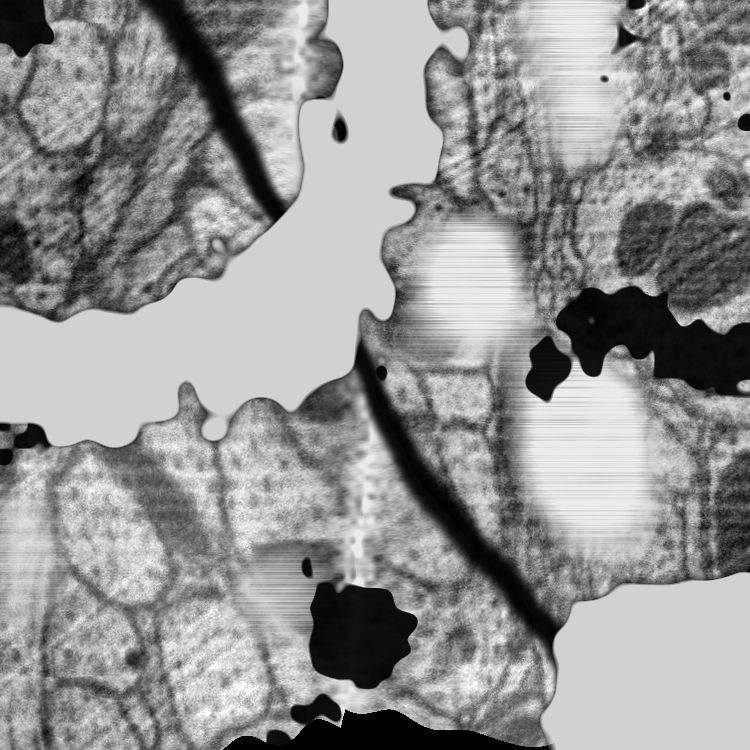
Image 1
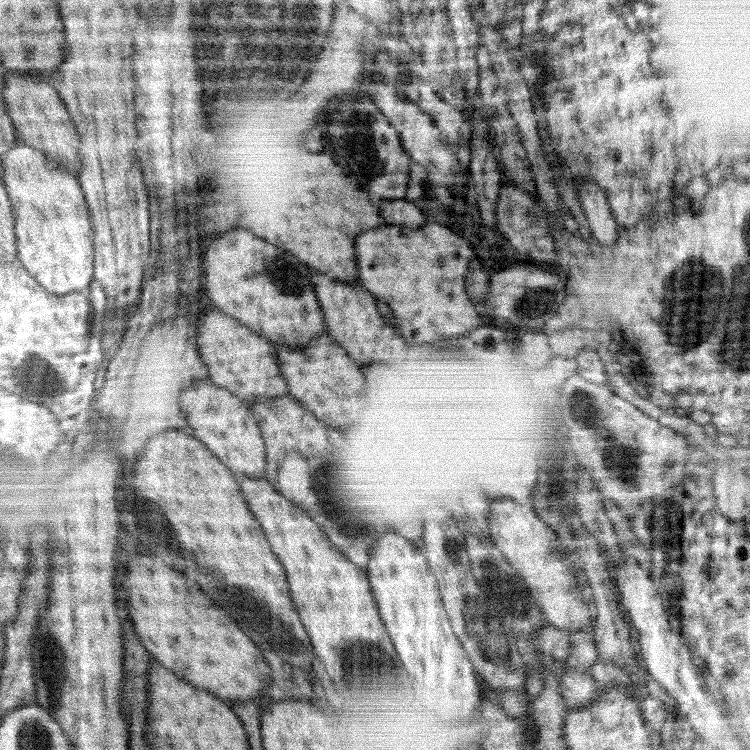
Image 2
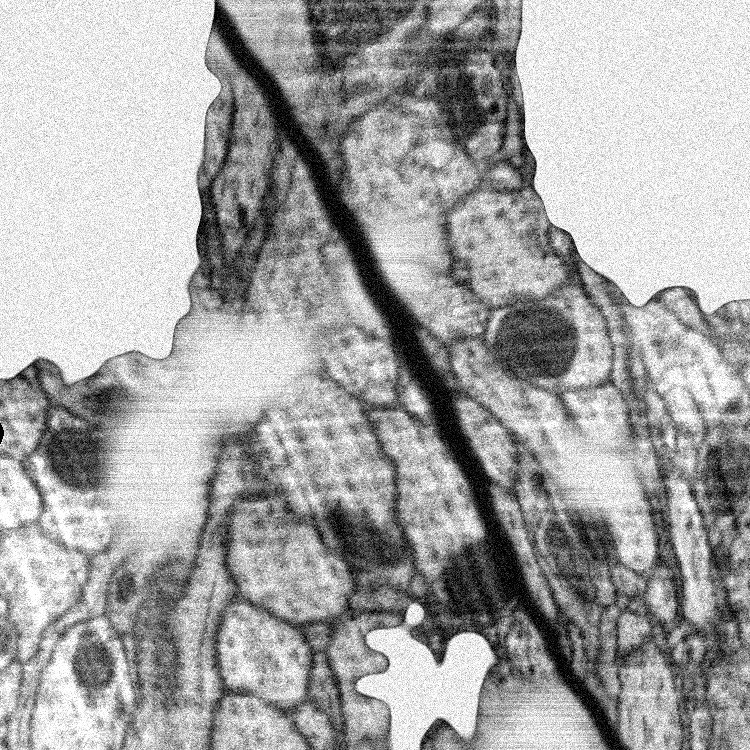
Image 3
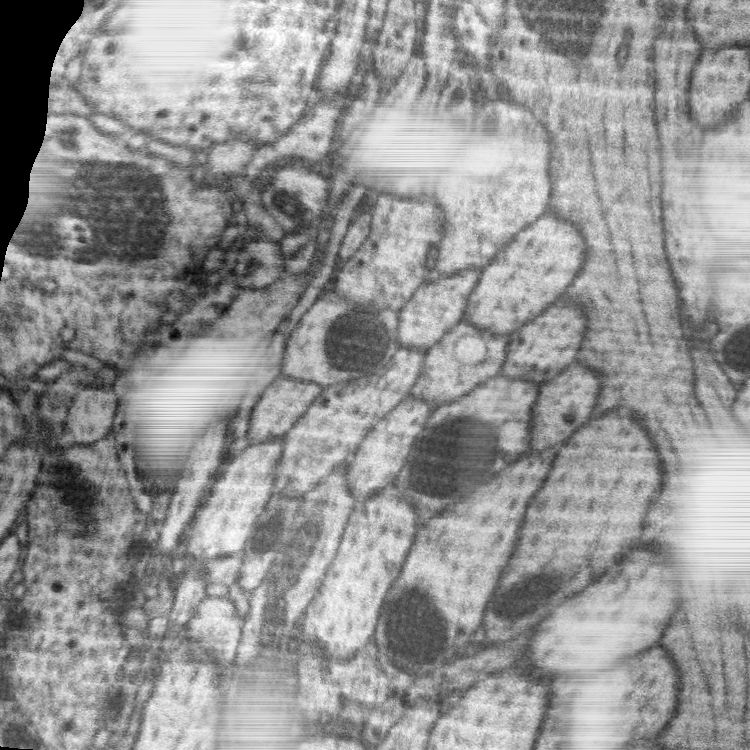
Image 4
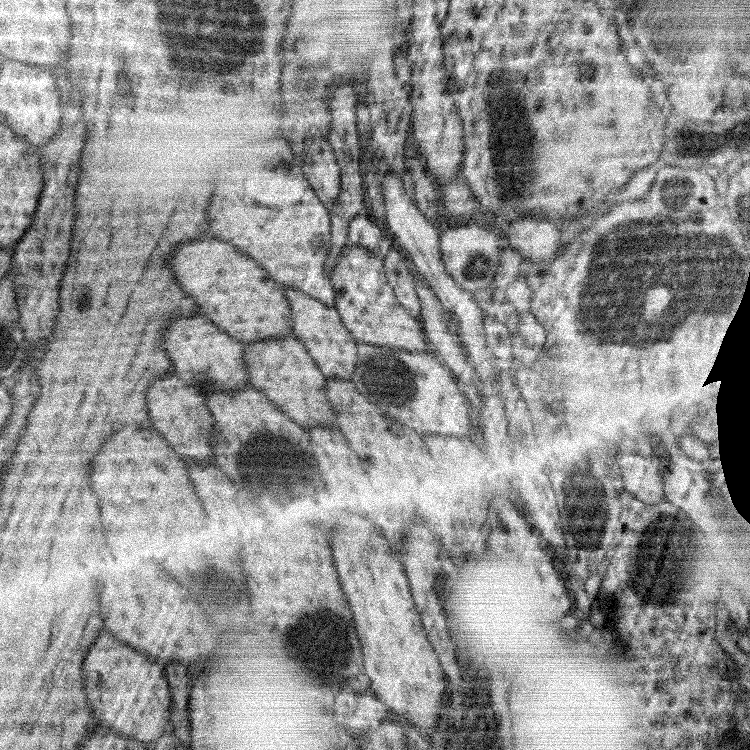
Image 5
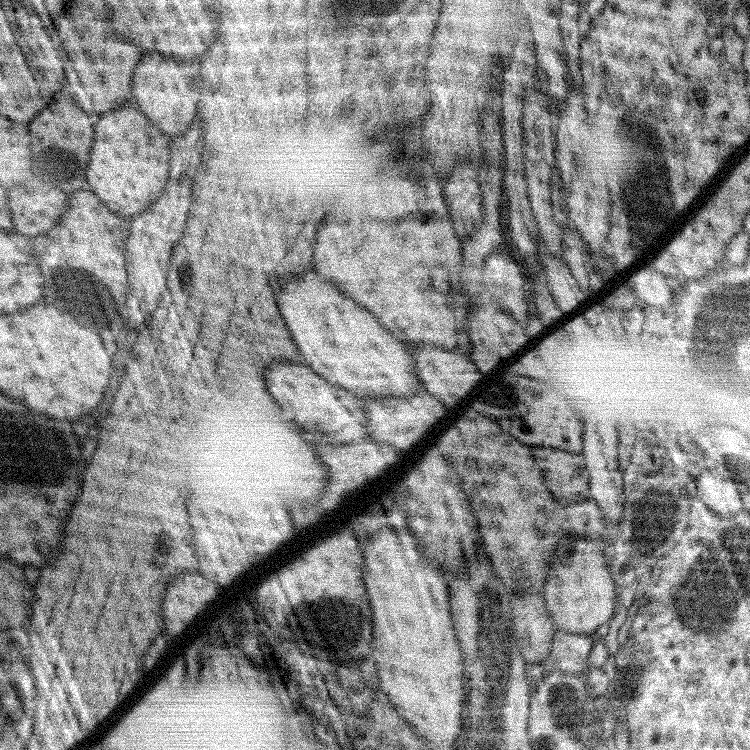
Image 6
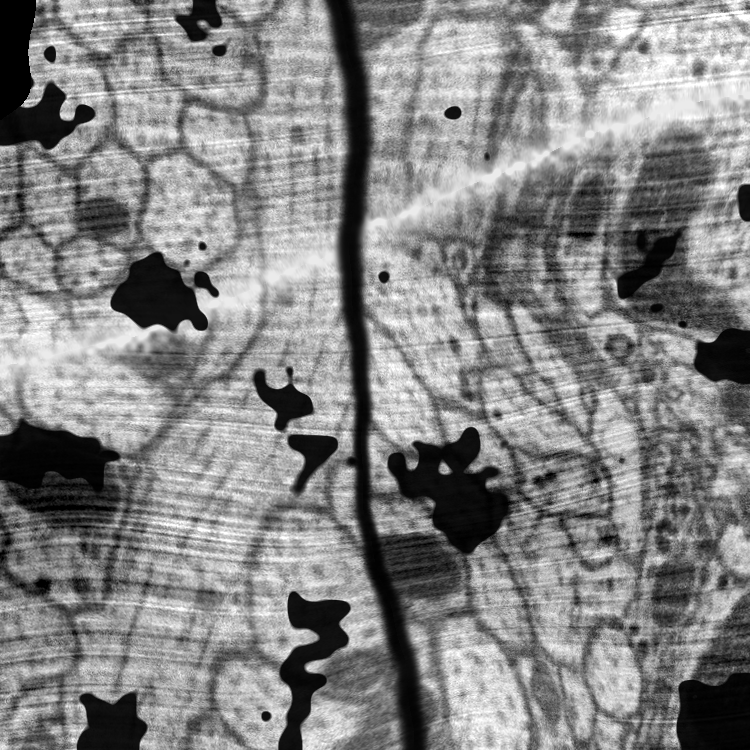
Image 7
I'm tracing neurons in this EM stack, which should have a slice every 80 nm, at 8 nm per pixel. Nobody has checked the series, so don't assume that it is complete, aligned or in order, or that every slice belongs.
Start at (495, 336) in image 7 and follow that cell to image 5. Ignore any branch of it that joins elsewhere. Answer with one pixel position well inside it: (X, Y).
(362, 231)

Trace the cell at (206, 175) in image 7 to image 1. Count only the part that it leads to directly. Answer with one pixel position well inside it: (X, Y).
(65, 100)

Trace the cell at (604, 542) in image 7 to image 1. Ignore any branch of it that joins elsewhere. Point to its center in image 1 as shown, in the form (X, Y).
(457, 397)

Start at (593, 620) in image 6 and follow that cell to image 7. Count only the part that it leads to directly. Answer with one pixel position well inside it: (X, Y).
(612, 671)

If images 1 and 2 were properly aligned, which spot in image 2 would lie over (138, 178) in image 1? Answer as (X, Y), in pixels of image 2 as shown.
(139, 306)

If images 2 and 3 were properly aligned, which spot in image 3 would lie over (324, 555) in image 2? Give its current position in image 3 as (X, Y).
(439, 460)

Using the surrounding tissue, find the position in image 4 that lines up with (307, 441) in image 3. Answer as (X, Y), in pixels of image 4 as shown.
(622, 474)

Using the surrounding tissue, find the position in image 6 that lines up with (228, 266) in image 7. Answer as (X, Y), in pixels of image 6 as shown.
(158, 218)

